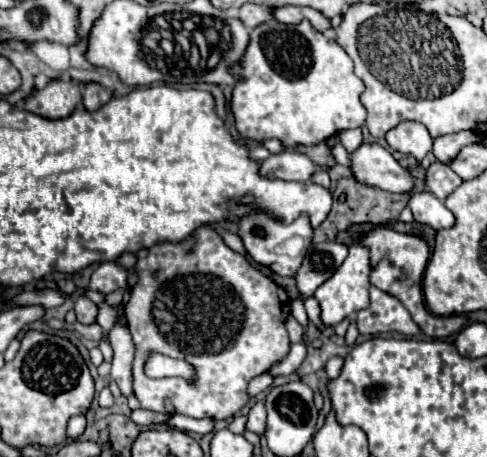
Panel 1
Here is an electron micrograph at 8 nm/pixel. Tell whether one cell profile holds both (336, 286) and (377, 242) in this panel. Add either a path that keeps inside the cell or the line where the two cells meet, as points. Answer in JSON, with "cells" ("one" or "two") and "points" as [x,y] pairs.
{"cells":"two","points":[[359,242],[360,244],[363,244],[364,246],[367,246],[369,248],[369,255],[371,255],[371,286]]}

